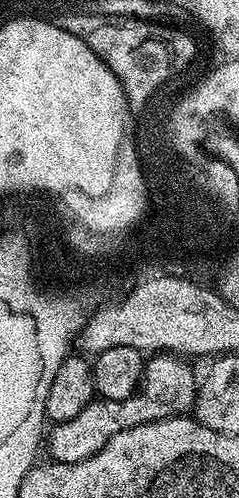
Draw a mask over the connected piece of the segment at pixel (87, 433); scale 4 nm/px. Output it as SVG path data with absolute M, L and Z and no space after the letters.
M172 353L154 354L146 362L143 386L138 390L137 394L123 401L111 401L110 399L102 399L100 397L94 398L93 402L87 405L87 409L83 409L83 413L79 413L71 421L52 424L47 431L48 458L55 463L78 463L87 457L99 453L117 433L123 433L125 429L131 429L137 425L147 425L151 421L176 419L192 412L193 404L197 401L199 379L198 376L193 376L192 369L185 363L188 362L184 358Z

